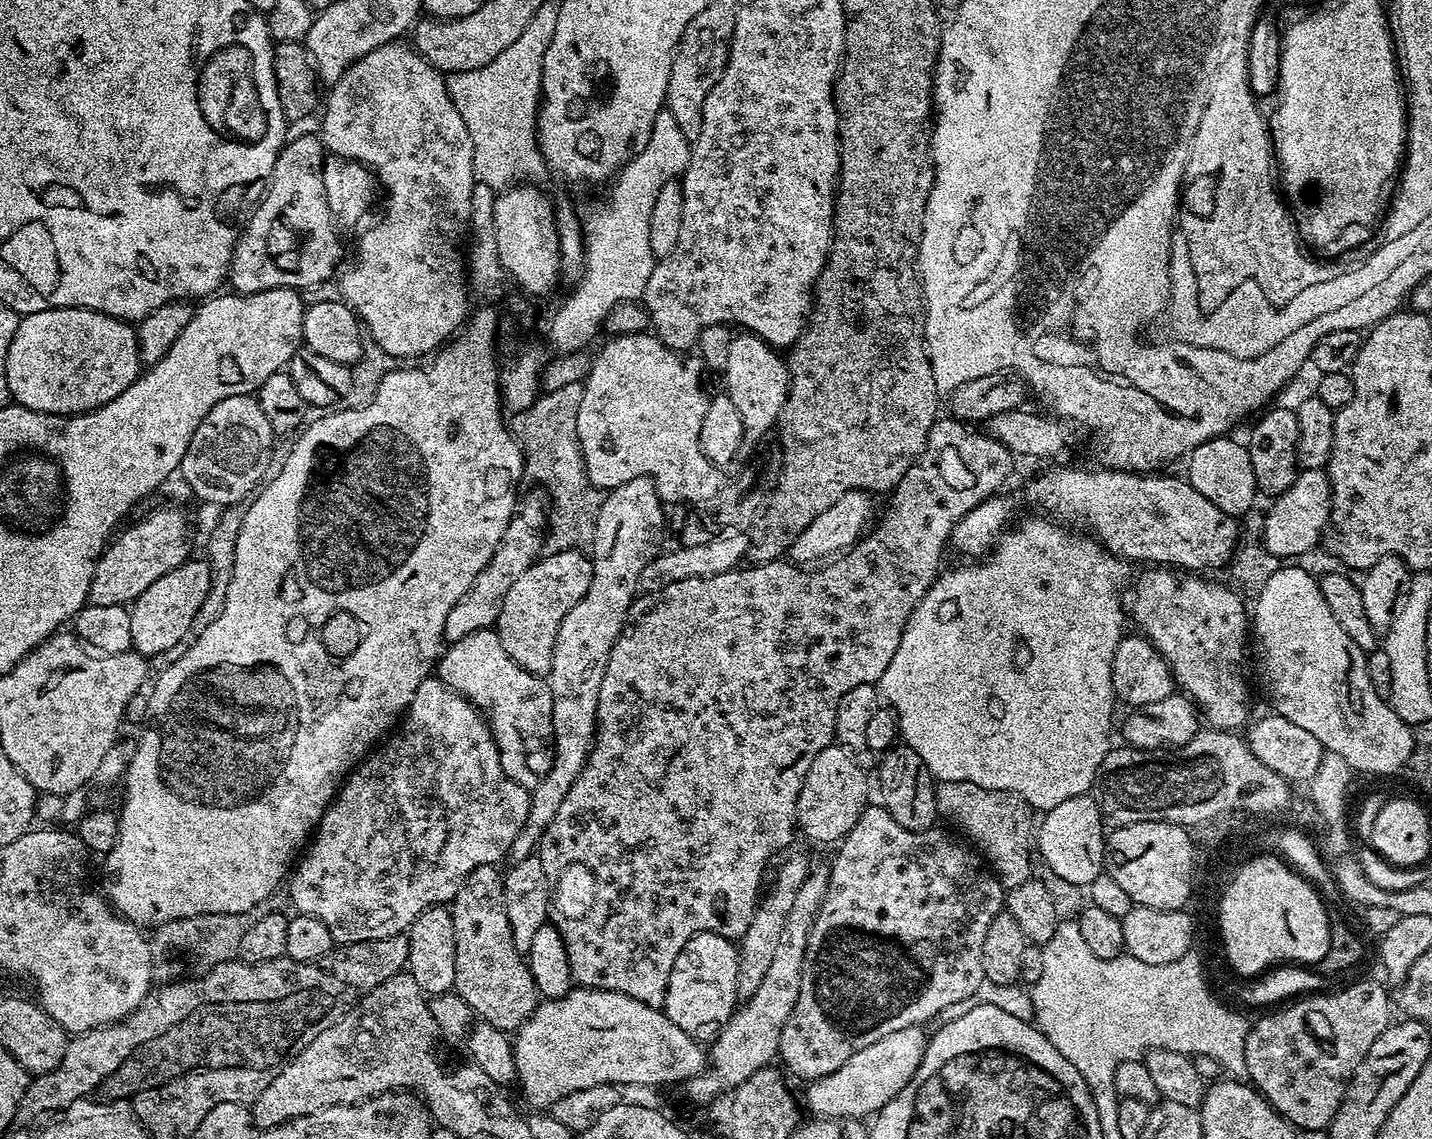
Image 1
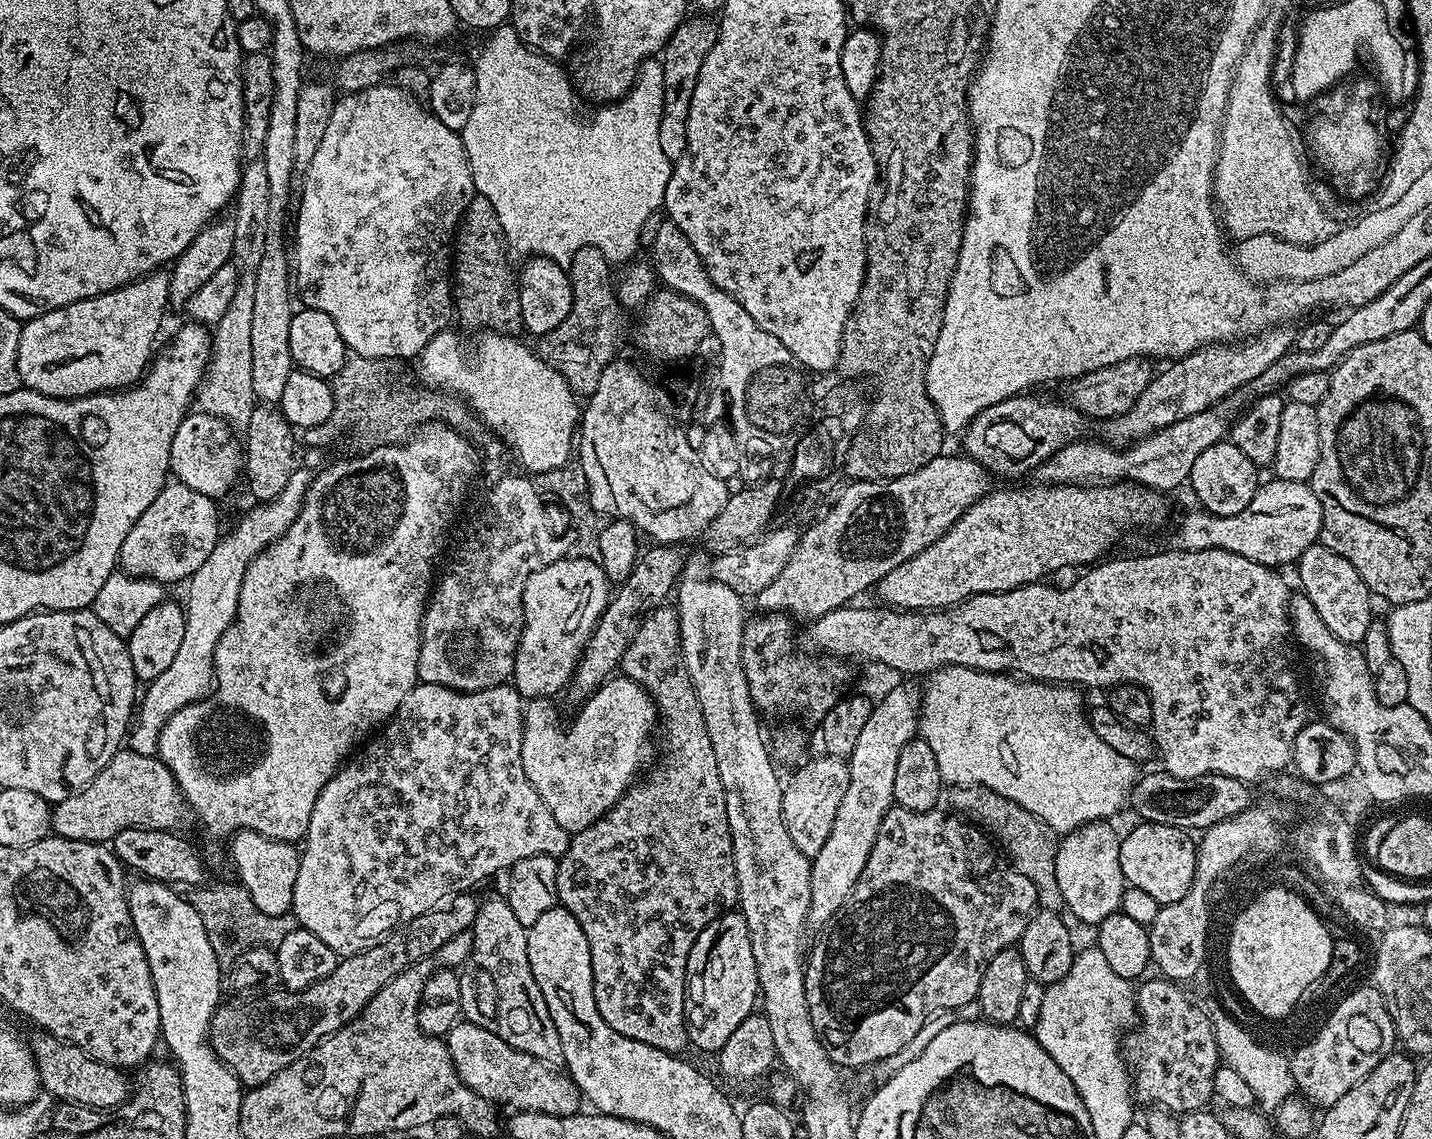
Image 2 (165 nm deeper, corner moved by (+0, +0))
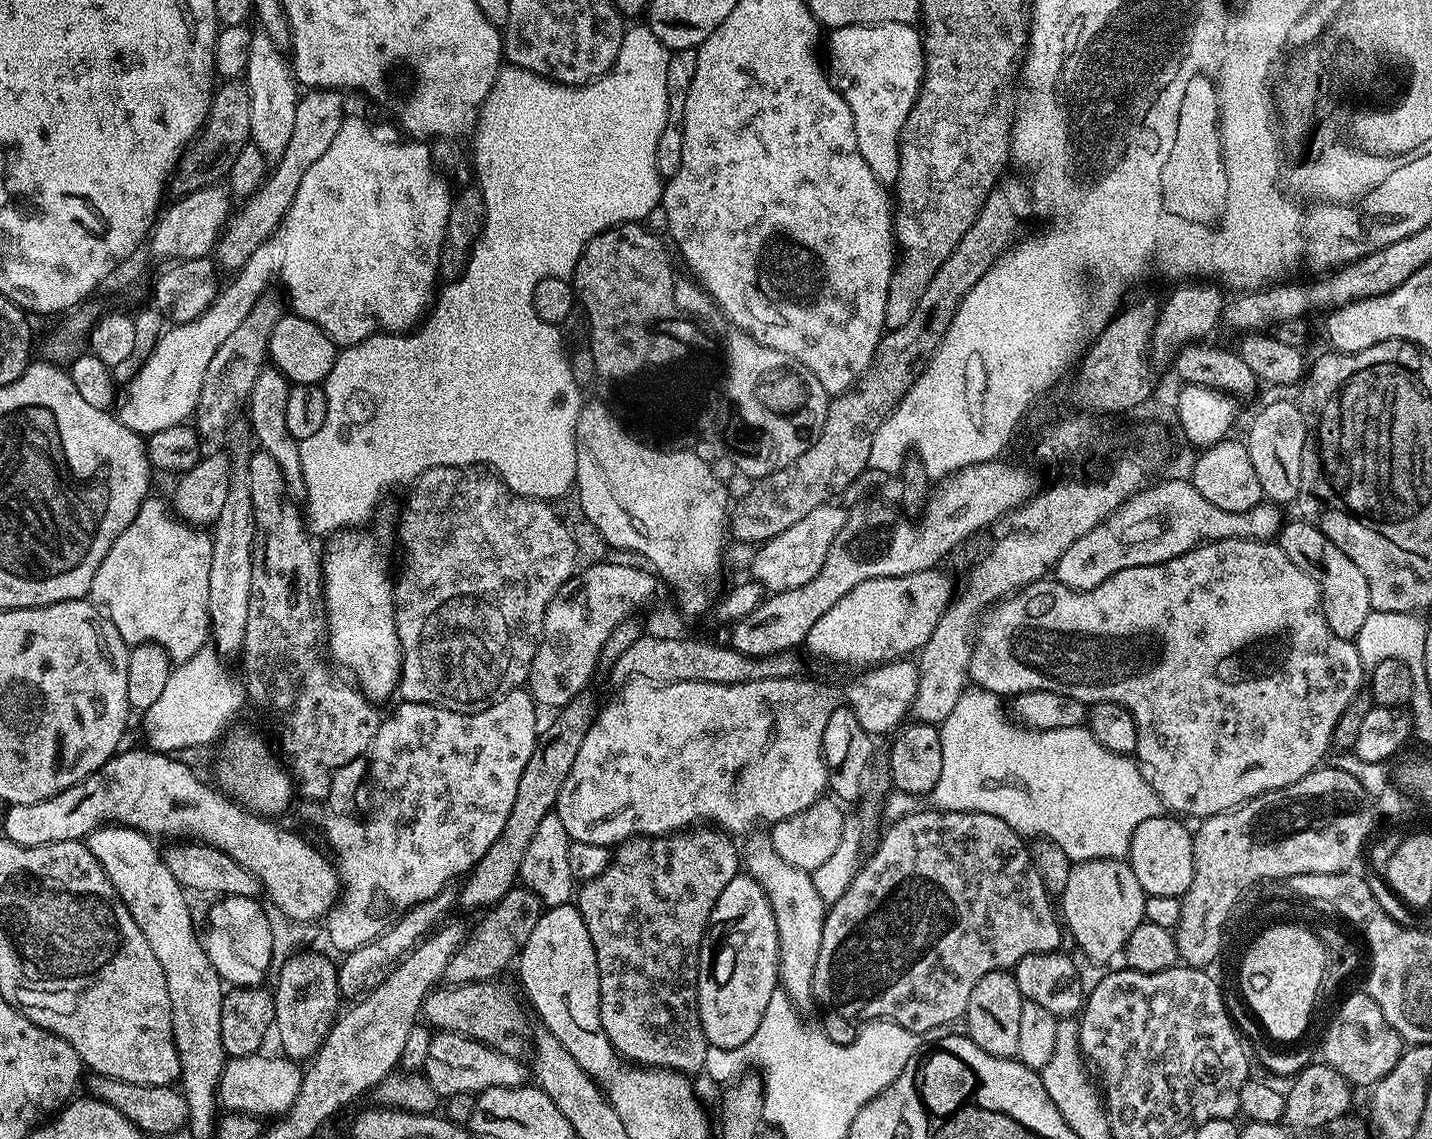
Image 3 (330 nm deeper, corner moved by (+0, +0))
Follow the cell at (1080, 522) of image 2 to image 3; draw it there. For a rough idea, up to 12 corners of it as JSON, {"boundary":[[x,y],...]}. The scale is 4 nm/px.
{"boundary":[[939,567],[870,578],[806,641],[867,670],[919,653],[954,584]]}

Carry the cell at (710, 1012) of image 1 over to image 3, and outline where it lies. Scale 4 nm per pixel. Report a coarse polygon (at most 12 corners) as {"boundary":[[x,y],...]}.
{"boundary":[[730,878],[700,947],[696,1001],[713,1048],[758,1030],[778,991],[774,910]]}

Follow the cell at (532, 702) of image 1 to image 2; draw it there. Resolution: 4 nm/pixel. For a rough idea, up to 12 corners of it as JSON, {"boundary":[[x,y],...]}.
{"boundary":[[616,674],[580,736],[524,705],[522,770],[570,834],[637,779],[656,704]]}

